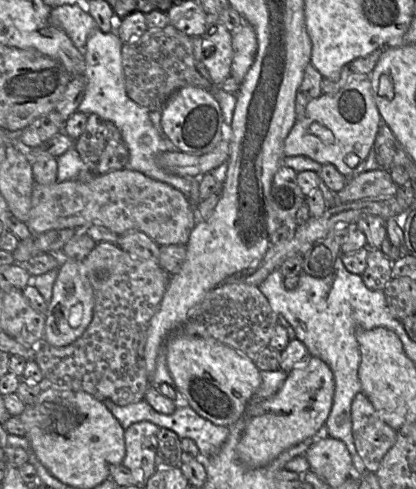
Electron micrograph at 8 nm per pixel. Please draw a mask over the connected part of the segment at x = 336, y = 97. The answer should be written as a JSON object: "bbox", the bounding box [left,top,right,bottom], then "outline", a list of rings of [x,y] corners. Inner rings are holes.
{"bbox":[284,75,383,178],"outline":[[[355,75],[336,93],[322,93],[308,103],[304,118],[296,120],[285,138],[284,155],[307,156],[321,165],[332,164],[344,177],[353,178],[354,170],[347,164],[346,158],[350,154],[354,154],[359,157],[360,162],[365,162],[382,123],[383,121],[372,95],[370,75]]]}

